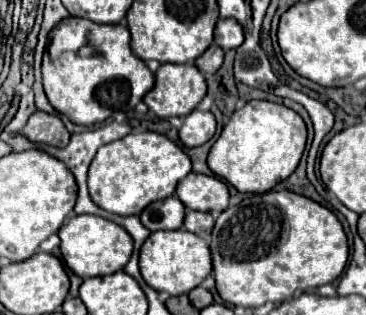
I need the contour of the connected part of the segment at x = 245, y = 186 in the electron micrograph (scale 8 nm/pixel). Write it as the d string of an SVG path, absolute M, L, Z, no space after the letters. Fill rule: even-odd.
M251 100L243 108L235 110L225 124L221 136L213 144L207 164L215 176L235 186L239 192L269 192L279 182L287 180L303 152L307 142L307 126L303 118L291 108L267 100Z

